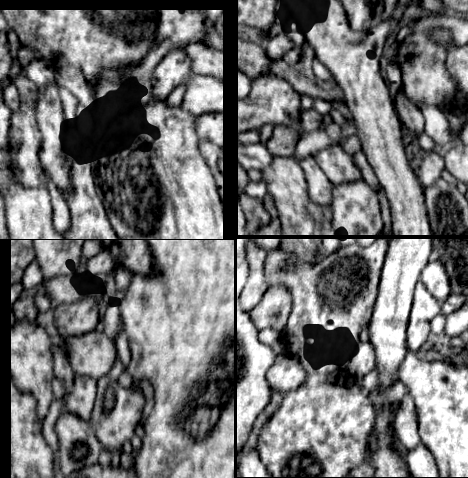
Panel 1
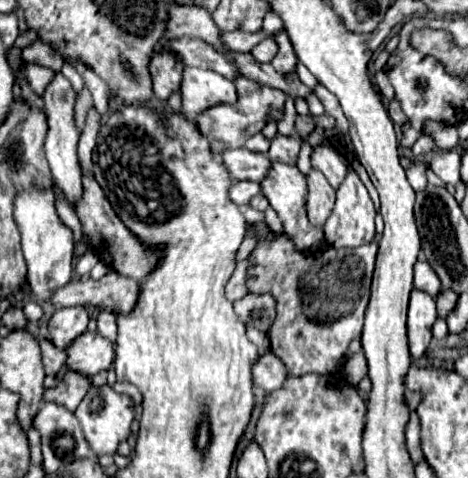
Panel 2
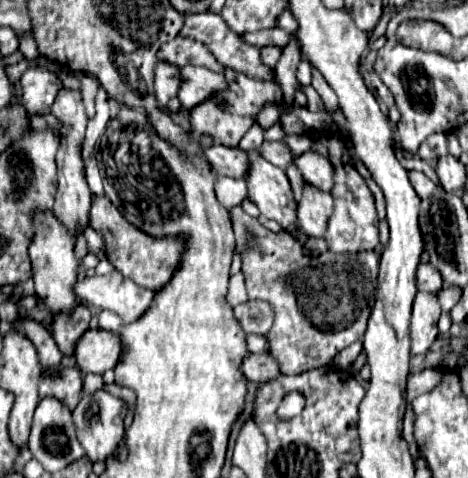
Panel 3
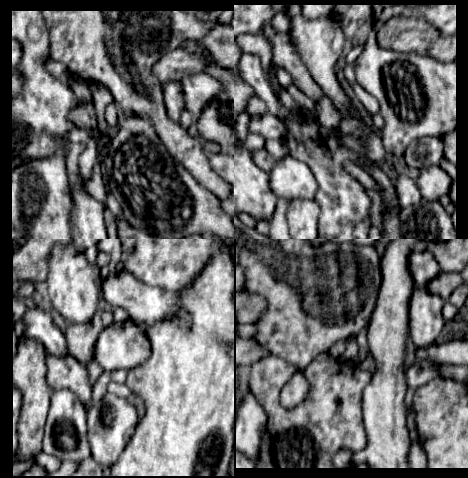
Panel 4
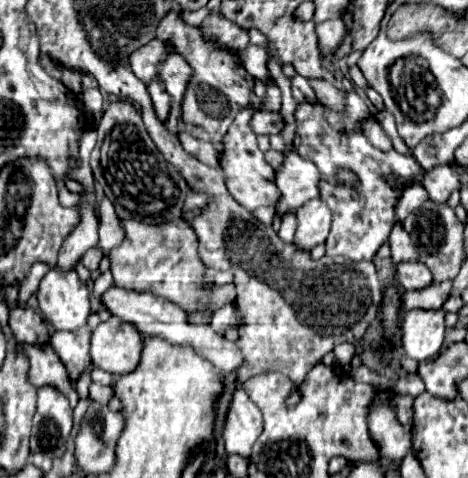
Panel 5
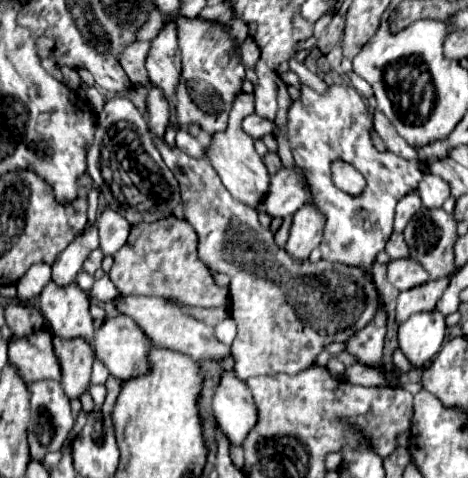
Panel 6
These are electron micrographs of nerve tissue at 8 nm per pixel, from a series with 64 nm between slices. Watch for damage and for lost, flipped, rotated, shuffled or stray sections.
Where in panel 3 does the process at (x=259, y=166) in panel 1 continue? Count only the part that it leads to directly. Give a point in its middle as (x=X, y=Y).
(x=234, y=162)

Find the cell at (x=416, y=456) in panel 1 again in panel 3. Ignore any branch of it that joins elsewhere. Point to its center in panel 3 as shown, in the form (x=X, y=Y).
(x=424, y=477)

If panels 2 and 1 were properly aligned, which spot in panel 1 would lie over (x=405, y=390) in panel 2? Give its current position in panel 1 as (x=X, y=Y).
(x=404, y=381)

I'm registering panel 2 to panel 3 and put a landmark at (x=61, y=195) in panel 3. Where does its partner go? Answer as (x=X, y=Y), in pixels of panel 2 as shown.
(x=54, y=191)

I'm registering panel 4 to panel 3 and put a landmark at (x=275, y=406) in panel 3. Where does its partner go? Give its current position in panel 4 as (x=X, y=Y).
(x=277, y=395)

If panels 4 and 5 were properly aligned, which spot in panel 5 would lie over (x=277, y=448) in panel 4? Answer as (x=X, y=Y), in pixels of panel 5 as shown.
(x=275, y=459)

